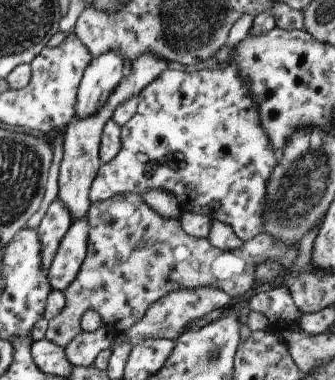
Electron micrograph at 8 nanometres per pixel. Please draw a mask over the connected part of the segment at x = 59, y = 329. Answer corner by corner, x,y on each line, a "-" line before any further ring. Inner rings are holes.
135,192
117,194
93,202
89,205
86,216
89,229
86,240
86,255
77,271
75,280
62,292
65,297
65,306
57,316
53,316
47,322
45,340
49,344
64,348
69,341
79,334
80,318
83,312
93,310
99,314
104,326
114,334
124,333
145,314
147,308
163,298
169,292
179,289
191,290
194,288
215,287
226,292
232,301
242,300
253,287
255,278
255,266
263,260
279,260
279,266
288,271
292,261
297,258
297,245
293,248
289,244
283,244
281,240
273,240
267,234
259,233
243,242
242,246
235,248
227,259
226,253
214,247
206,238
193,238
185,234
177,218
163,218
157,212
153,212
142,196

